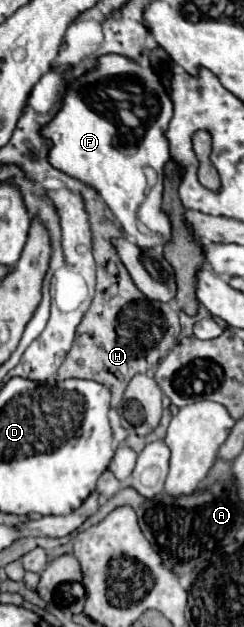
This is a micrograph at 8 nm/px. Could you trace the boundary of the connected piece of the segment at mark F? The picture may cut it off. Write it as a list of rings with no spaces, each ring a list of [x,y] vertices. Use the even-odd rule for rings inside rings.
[[[111,53],[97,57],[97,63],[91,71],[65,85],[61,109],[47,125],[39,129],[41,137],[53,143],[47,153],[49,163],[55,169],[93,187],[105,201],[105,205],[111,209],[115,219],[123,225],[127,237],[143,249],[155,247],[157,243],[165,245],[167,241],[171,241],[171,223],[161,209],[163,165],[169,161],[169,143],[165,139],[165,129],[171,117],[173,103],[149,59],[129,59]],[[145,167],[151,167],[157,173],[157,179],[149,181]]]

